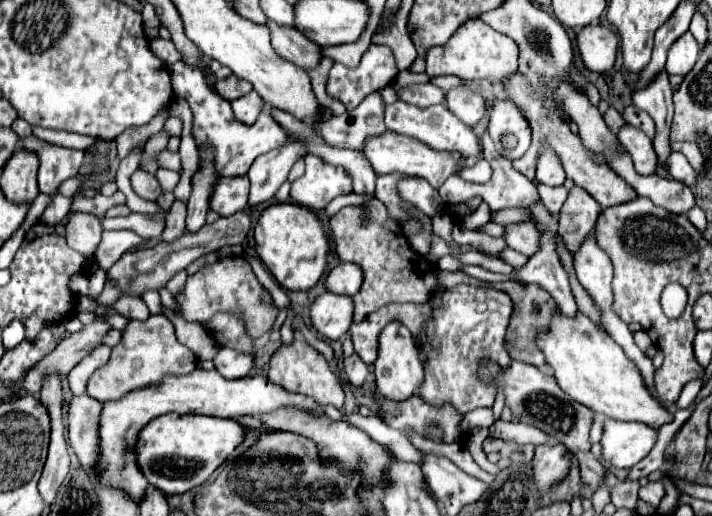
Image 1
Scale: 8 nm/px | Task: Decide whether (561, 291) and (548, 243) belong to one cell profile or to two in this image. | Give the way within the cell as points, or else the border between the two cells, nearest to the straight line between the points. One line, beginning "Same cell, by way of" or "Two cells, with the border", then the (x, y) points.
Same cell, by way of (555, 267)

